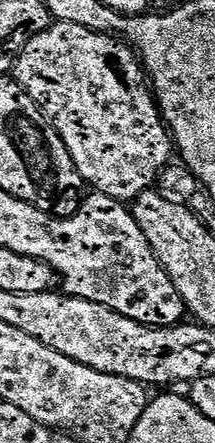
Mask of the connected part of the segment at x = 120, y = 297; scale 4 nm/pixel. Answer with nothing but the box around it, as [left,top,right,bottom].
[46,192,188,329]

